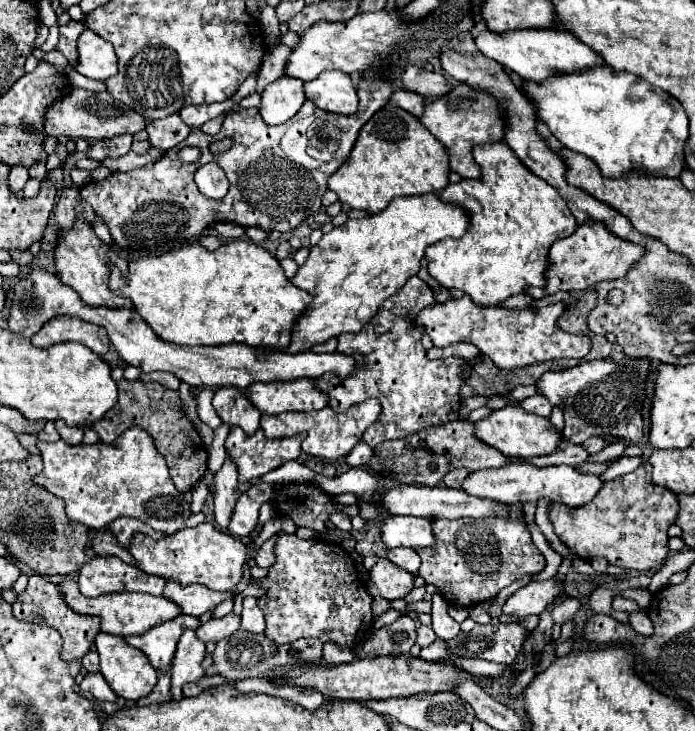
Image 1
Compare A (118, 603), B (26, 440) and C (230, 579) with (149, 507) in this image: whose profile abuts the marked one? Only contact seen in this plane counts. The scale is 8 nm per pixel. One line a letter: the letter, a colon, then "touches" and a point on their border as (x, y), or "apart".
A: apart
B: touches (38, 447)
C: touches (175, 532)

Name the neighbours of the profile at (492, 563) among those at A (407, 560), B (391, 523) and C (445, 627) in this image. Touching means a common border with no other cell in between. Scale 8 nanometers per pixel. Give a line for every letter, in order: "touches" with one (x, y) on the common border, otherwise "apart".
A: touches (420, 559)
B: touches (434, 537)
C: touches (443, 598)

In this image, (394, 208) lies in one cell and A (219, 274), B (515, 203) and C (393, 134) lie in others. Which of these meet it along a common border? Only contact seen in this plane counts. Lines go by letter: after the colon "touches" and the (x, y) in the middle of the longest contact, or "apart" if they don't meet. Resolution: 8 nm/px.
A: touches (303, 312)
B: touches (451, 237)
C: touches (402, 195)

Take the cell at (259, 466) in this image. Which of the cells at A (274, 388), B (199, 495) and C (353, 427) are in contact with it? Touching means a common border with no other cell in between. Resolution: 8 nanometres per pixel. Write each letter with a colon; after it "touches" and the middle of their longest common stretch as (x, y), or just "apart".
A: apart
B: apart
C: touches (283, 437)

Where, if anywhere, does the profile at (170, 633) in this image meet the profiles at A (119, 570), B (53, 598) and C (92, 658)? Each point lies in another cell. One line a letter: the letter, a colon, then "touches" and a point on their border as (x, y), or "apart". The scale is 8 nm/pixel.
A: apart
B: apart
C: apart

